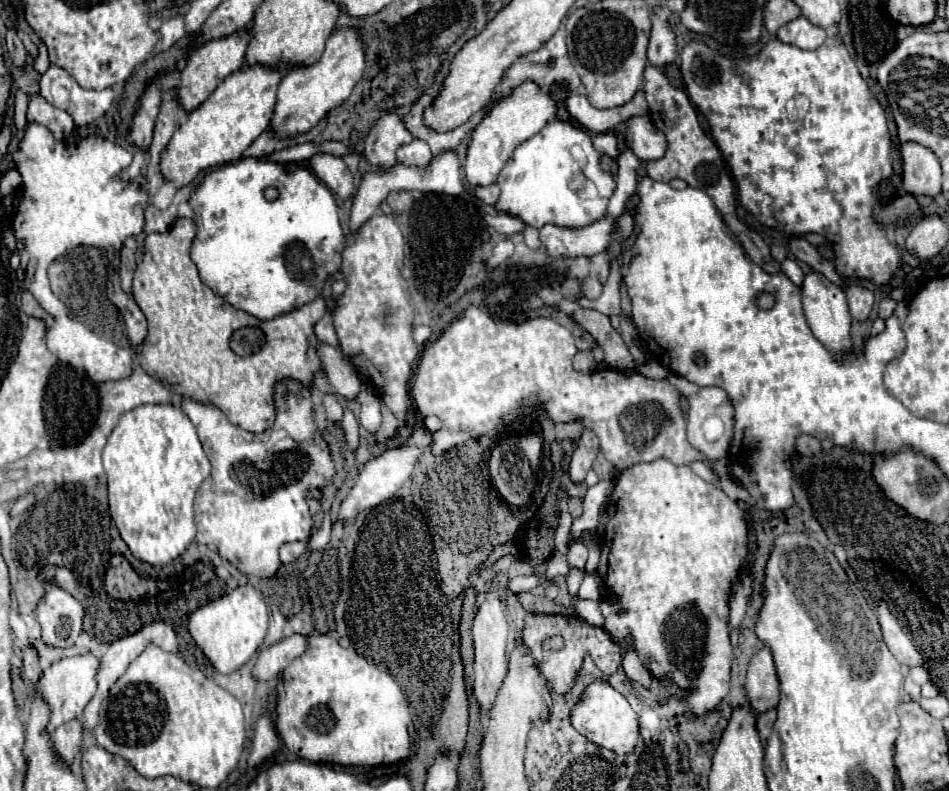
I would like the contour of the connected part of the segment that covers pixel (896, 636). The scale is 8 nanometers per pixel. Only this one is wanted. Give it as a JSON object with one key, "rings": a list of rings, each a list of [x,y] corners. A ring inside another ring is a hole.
{"rings":[[[880,602],[876,606],[876,610],[878,610],[878,620],[880,620],[882,634],[884,634],[884,642],[890,648],[890,652],[894,654],[894,658],[908,668],[914,668],[914,666],[926,668],[922,654],[912,644],[912,640],[902,632],[900,624],[896,622],[896,618],[892,616],[892,612],[888,608],[888,602]]]}

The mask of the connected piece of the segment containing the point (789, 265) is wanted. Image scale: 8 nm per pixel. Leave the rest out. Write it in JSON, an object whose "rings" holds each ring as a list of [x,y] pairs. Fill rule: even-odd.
{"rings":[[[786,258],[780,266],[782,266],[784,274],[786,274],[786,276],[796,284],[796,286],[800,286],[800,284],[802,284],[802,280],[804,280],[804,272],[802,272],[802,268],[796,264],[796,260]]]}

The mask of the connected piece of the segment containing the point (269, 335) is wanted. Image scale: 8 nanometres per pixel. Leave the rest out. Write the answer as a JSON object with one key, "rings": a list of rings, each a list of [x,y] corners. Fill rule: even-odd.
{"rings":[[[178,218],[164,234],[146,236],[144,256],[132,286],[134,300],[148,320],[148,336],[140,346],[140,366],[174,394],[200,404],[216,404],[232,424],[248,432],[264,432],[272,428],[276,418],[274,384],[292,378],[310,388],[314,376],[322,370],[316,354],[314,324],[324,316],[326,302],[318,296],[314,302],[272,320],[258,320],[232,308],[232,304],[202,284],[190,258],[194,236],[196,224],[190,218]],[[242,326],[258,326],[266,334],[266,344],[252,358],[236,356],[230,348],[232,334]]]}

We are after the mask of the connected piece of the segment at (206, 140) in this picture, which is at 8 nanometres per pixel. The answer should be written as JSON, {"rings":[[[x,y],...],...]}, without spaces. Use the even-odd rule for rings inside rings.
{"rings":[[[242,66],[224,78],[210,98],[188,114],[188,120],[176,128],[172,140],[160,156],[162,176],[178,188],[188,186],[202,170],[238,160],[242,152],[268,128],[276,104],[276,88],[282,74],[266,66]]]}

